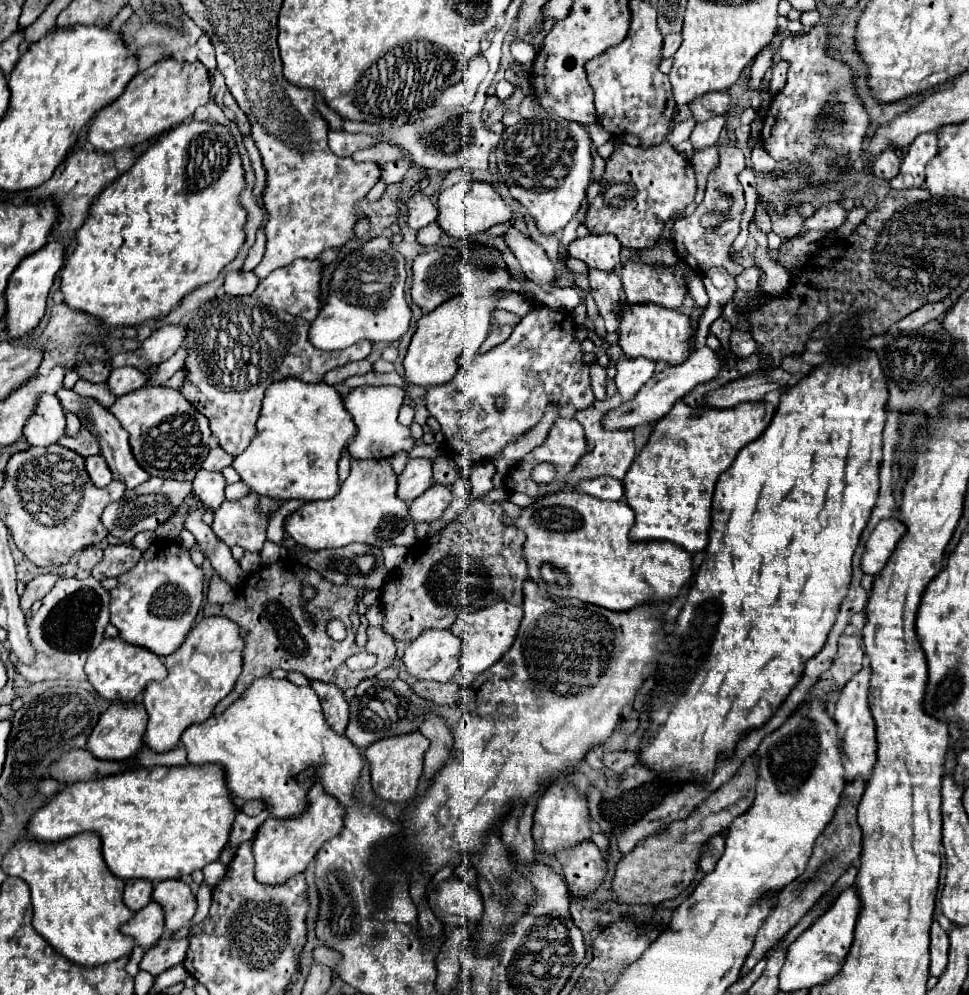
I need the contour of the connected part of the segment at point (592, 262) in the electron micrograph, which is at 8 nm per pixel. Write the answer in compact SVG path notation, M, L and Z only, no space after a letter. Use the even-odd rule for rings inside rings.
M589 234L569 244L569 256L595 270L615 270L621 262L621 244L613 234Z

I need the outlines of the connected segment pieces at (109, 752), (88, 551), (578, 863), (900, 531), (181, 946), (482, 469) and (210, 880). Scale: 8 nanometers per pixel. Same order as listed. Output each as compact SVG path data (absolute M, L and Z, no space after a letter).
M113 702L99 718L89 734L87 750L99 760L127 760L143 746L143 732L147 728L147 712L139 702Z
M89 546L85 550L79 552L79 568L81 570L91 570L103 556L103 548L101 546Z
M585 840L567 850L557 850L555 858L561 864L571 900L591 898L605 882L607 866L599 848L591 840Z
M887 518L877 524L865 542L865 552L861 556L861 570L865 574L875 576L893 554L893 548L905 534L905 526L897 518Z
M165 938L145 952L143 960L139 962L139 968L153 974L153 978L157 978L161 972L165 972L177 964L183 964L187 946L189 946L187 938L183 938L183 940Z
M485 462L485 464L479 464L471 470L471 482L473 482L473 492L471 496L467 498L469 502L477 500L479 496L487 494L491 488L493 488L493 476L495 476L495 466L491 462Z
M217 860L215 864L205 866L205 868L203 868L203 876L205 876L205 880L203 880L203 882L205 882L209 888L215 888L215 886L217 886L217 882L223 878L225 870L227 870L227 866L223 866L219 860Z

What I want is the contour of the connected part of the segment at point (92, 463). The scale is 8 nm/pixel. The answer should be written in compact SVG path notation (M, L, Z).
M89 456L89 458L85 458L85 470L87 470L91 482L97 488L103 488L103 486L107 486L113 480L111 470L107 468L103 456Z

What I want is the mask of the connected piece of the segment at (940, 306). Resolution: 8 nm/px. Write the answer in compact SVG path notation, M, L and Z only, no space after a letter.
M943 302L925 304L925 306L921 306L919 310L911 312L909 316L905 316L903 320L899 320L897 326L899 326L901 330L917 330L917 328L921 328L923 324L927 324L927 322L931 322L931 320L943 316L943 314L945 314L945 304L943 304Z

